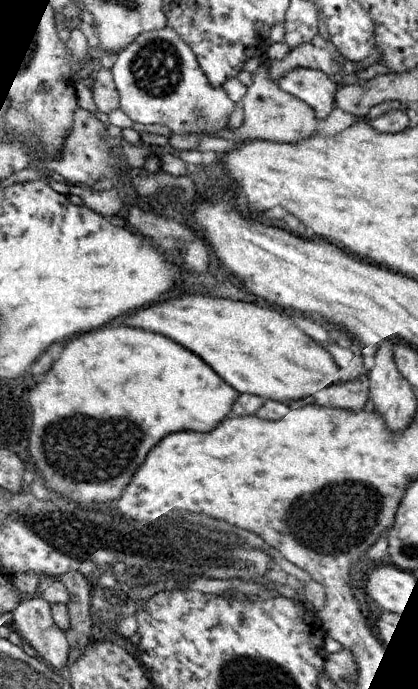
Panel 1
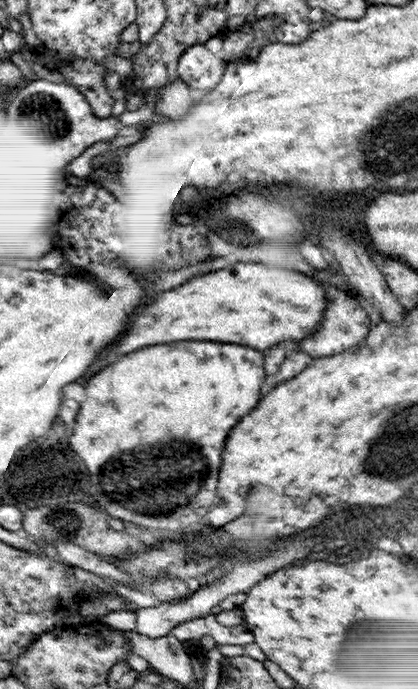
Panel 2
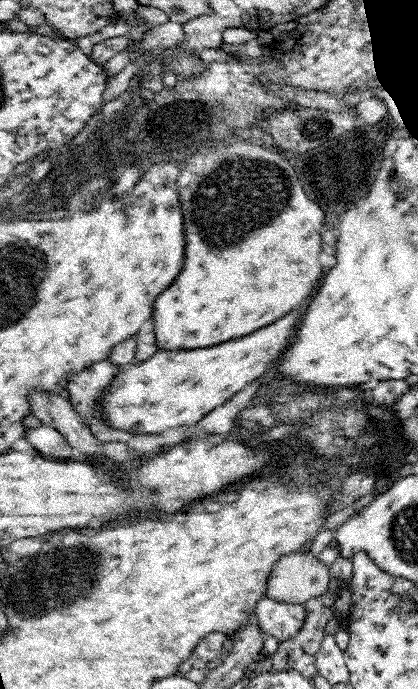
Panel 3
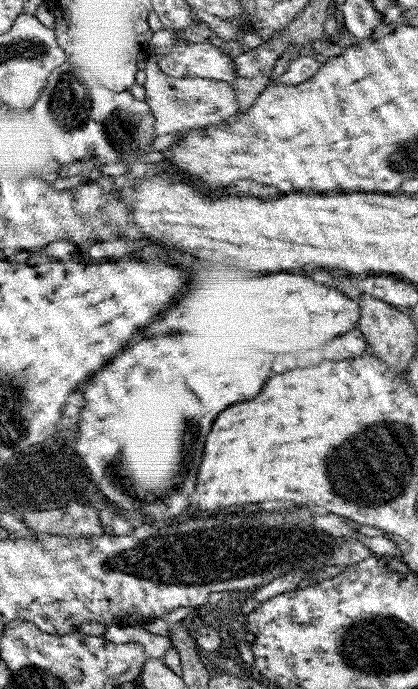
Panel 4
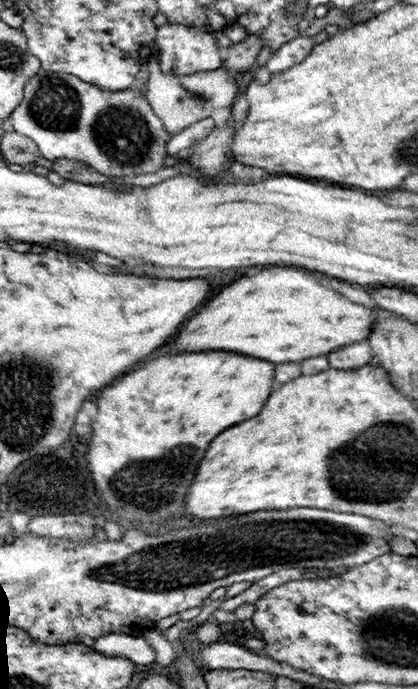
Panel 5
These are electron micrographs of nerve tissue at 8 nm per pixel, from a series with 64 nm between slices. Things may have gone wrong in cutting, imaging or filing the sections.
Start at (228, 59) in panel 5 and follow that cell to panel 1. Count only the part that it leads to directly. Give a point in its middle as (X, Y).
(417, 85)

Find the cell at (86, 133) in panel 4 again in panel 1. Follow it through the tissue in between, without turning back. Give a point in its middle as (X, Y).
(163, 87)

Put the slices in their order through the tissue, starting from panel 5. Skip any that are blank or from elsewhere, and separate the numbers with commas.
5, 4, 1, 3, 2

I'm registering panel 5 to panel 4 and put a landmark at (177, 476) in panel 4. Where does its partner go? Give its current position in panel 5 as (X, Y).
(171, 497)

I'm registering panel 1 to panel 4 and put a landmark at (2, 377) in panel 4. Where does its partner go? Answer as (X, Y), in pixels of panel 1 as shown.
(6, 301)

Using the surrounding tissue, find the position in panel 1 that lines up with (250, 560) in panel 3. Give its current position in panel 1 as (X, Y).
(302, 158)

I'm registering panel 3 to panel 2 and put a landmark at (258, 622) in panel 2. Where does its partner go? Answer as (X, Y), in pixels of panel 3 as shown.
(88, 72)

